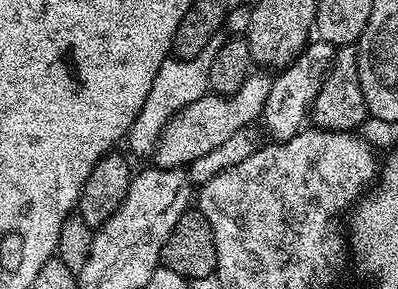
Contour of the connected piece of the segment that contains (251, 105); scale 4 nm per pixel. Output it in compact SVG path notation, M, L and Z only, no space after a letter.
M249 74L242 89L238 89L233 95L225 97L204 93L201 99L193 98L191 101L185 102L160 133L160 141L154 148L155 166L187 168L190 163L198 160L198 157L203 157L211 150L218 149L234 133L238 133L244 128L251 128L254 124L252 122L255 119L257 122L264 112L266 97L270 97L273 80L271 74L256 74Z

